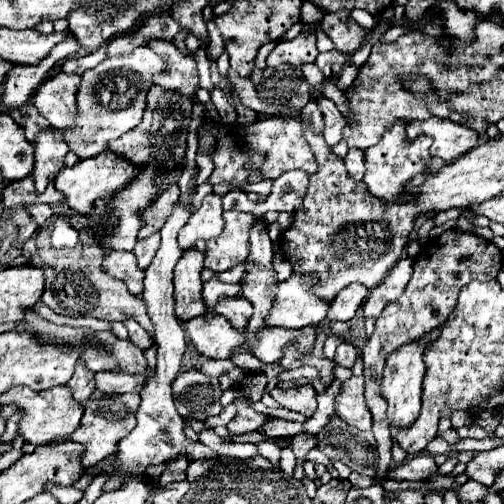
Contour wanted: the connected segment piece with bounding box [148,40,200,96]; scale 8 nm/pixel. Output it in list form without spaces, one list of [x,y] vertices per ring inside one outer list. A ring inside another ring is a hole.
[[[152,40],[148,46],[158,50],[160,56],[164,56],[170,64],[170,68],[166,68],[166,72],[162,76],[158,76],[158,80],[154,80],[154,84],[158,84],[166,90],[180,92],[184,96],[194,96],[196,90],[200,88],[196,60],[192,56],[182,54],[172,42]]]

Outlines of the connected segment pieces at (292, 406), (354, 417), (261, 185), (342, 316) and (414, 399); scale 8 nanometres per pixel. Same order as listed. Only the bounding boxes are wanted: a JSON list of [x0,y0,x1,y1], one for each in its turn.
[[270,384,316,416],[336,376,372,430],[240,179,273,196],[328,284,368,322],[380,340,428,430]]

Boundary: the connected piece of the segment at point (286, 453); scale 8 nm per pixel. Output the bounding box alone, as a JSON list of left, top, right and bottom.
[280,448,296,476]

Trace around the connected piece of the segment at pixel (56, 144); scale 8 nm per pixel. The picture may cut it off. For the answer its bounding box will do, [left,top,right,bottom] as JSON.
[34,130,68,194]

